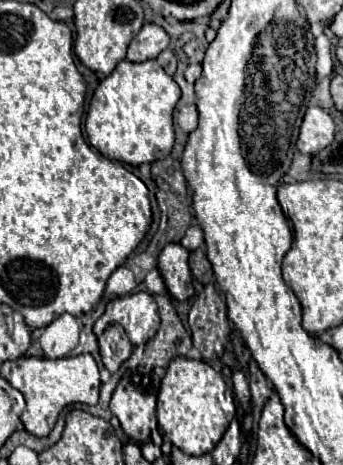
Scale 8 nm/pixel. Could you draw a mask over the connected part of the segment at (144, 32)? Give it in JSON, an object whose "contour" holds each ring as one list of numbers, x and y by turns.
{"contour":[[146,22,142,30,134,36,134,40,128,46,128,60,130,62,144,62,150,58,156,58,162,50,166,50,170,44,170,38,166,30,162,30,156,24]]}

